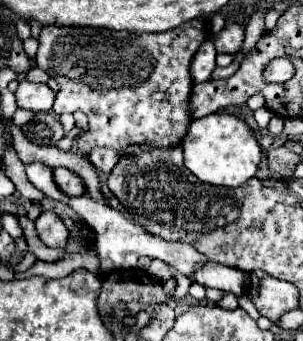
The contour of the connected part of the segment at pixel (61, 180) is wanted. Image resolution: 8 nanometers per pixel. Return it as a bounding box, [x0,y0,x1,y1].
[53,169,85,197]

